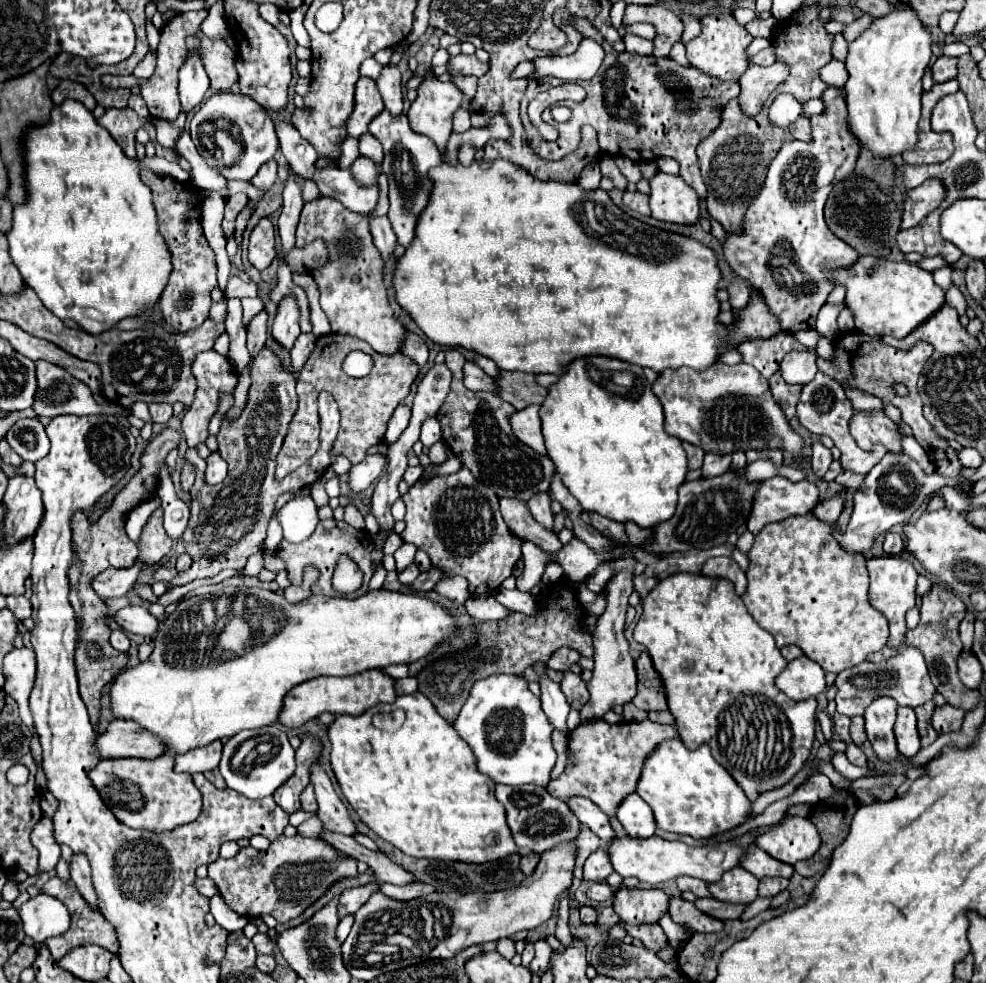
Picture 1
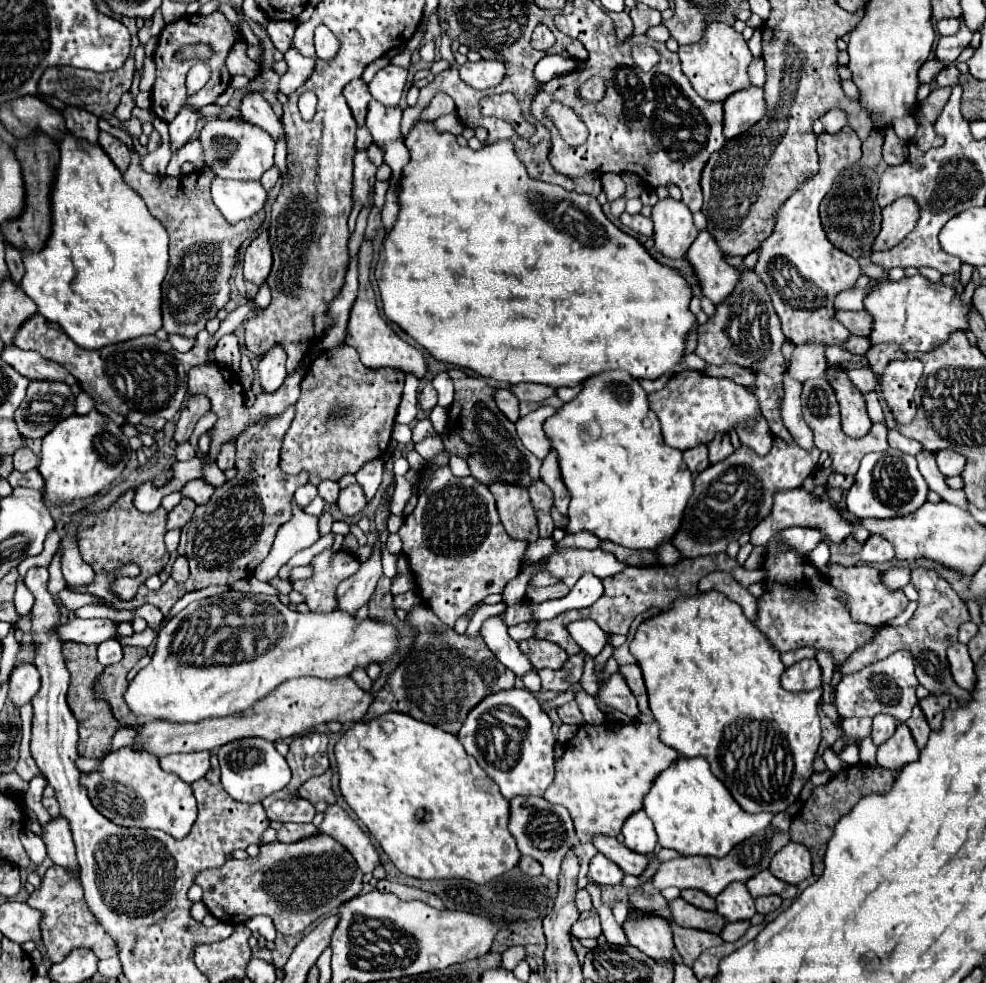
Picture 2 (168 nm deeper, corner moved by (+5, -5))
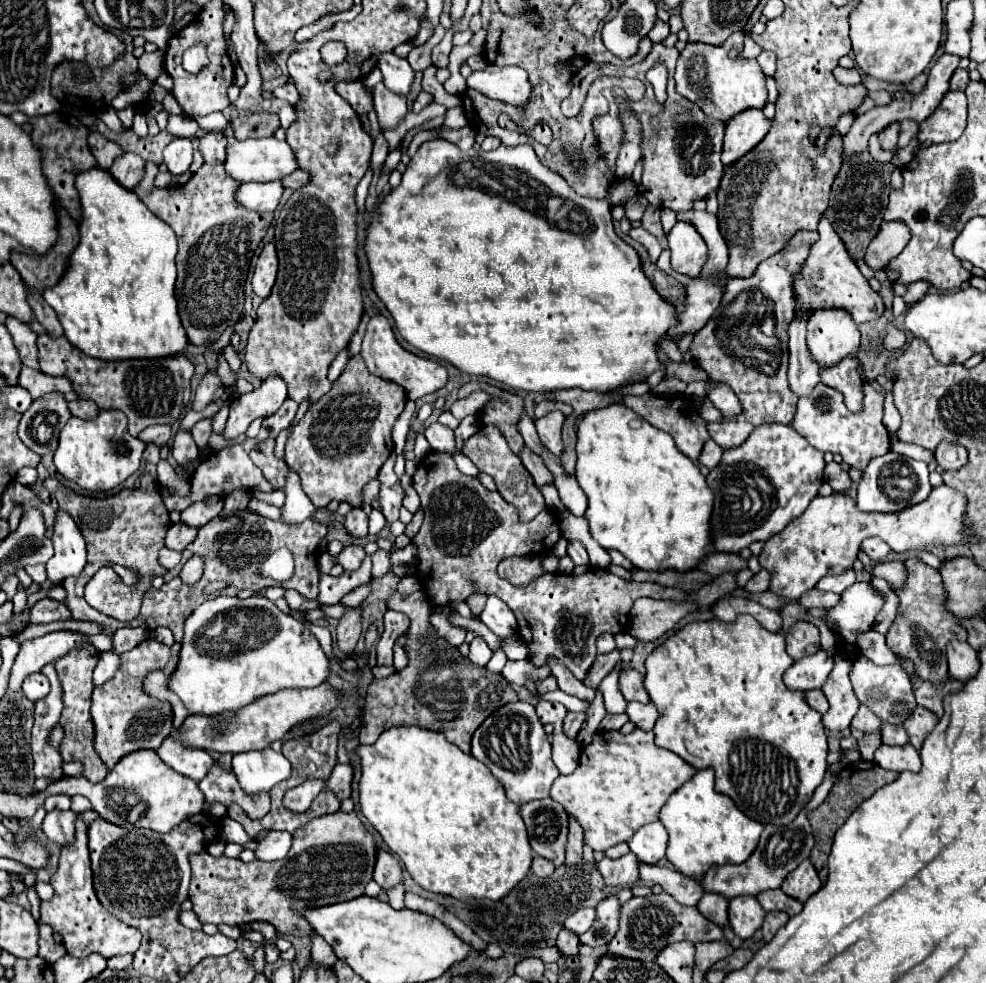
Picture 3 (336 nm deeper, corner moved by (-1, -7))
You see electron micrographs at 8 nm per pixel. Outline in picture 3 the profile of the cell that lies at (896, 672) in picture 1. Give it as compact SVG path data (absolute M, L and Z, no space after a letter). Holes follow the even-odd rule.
M859 656L851 670L851 684L859 702L865 704L869 710L873 710L885 724L903 724L903 720L909 718L913 714L913 708L917 706L913 682L899 664L877 666L869 658Z

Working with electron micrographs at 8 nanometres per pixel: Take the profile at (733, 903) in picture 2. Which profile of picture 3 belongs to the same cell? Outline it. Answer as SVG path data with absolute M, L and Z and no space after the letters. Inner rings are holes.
M737 896L729 902L729 924L737 936L751 938L753 932L761 926L765 910L755 896Z

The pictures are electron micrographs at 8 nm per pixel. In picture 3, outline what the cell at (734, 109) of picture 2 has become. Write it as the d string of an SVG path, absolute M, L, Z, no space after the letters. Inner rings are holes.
M747 108L745 112L737 114L733 120L729 120L725 128L721 162L729 166L733 160L739 160L743 154L747 154L753 146L757 146L763 140L769 128L771 120L765 118L763 110L759 108Z

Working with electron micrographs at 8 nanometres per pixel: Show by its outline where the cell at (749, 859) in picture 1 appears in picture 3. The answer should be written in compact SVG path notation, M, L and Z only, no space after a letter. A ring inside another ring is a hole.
M775 888L769 892L759 892L757 900L761 902L761 906L765 910L785 910L789 916L801 912L801 908L803 908L803 904L799 900L793 900L781 888Z

